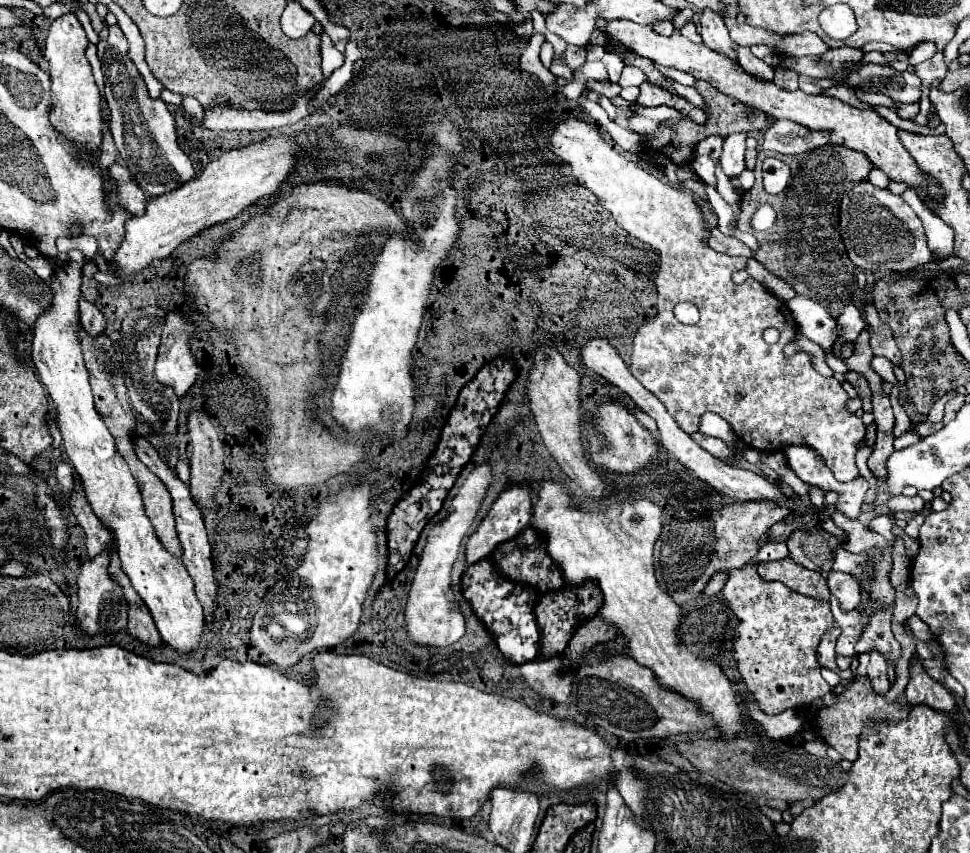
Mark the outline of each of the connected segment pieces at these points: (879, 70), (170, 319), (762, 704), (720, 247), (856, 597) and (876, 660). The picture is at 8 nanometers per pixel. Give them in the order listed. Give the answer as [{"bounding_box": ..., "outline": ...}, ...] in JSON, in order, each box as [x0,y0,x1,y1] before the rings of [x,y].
[{"bounding_box":[843,65,921,103],"outline":[[[863,65],[843,83],[883,93],[901,103],[915,103],[921,99],[921,79],[913,71],[895,71],[891,65]]]},{"bounding_box":[155,311,197,399],"outline":[[[179,311],[169,313],[161,333],[159,355],[155,363],[155,379],[175,391],[179,399],[187,395],[197,377],[195,357],[189,341],[193,337],[193,325]]]},{"bounding_box":[723,567,835,715],"outline":[[[741,567],[731,569],[727,585],[723,587],[723,595],[729,601],[729,607],[739,617],[737,637],[735,637],[735,659],[739,665],[739,673],[747,685],[747,689],[755,695],[759,709],[767,715],[777,715],[787,709],[797,709],[799,705],[807,705],[813,699],[831,691],[831,687],[821,677],[821,665],[817,663],[817,645],[821,635],[835,623],[829,603],[819,601],[801,593],[791,591],[783,583],[767,583],[757,575],[757,567]]]},{"bounding_box":[709,227,753,257],"outline":[[[713,227],[711,237],[709,237],[709,245],[717,251],[717,253],[727,253],[727,255],[743,255],[743,257],[751,257],[753,251],[743,245],[741,241],[733,239],[733,237],[725,237],[717,227]]]},{"bounding_box":[827,571,861,613],"outline":[[[831,571],[829,577],[827,577],[827,583],[829,583],[831,593],[839,599],[839,603],[841,603],[841,611],[843,611],[843,613],[853,611],[853,609],[861,603],[859,581],[853,579],[853,577],[849,577],[847,573]]]},{"bounding_box":[867,653,889,695],"outline":[[[869,653],[871,661],[867,667],[867,677],[869,683],[875,691],[879,691],[881,695],[885,695],[885,689],[889,689],[889,679],[887,679],[887,663],[881,657],[881,653]]]}]

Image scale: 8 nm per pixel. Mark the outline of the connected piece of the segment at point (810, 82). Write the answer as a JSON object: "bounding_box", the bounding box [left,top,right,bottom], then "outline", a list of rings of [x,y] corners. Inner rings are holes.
{"bounding_box":[799,77,823,95],"outline":[[[799,77],[799,89],[801,91],[805,91],[805,93],[809,93],[809,95],[819,95],[819,93],[823,93],[823,87],[821,85],[817,85],[815,83],[815,79],[811,79],[811,77]]]}

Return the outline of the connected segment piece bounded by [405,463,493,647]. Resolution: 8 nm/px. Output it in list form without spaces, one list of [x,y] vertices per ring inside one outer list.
[[[485,463],[475,467],[469,473],[467,481],[461,485],[459,493],[453,497],[449,515],[429,529],[427,545],[423,549],[421,563],[415,571],[413,585],[411,585],[411,591],[409,591],[409,603],[407,603],[407,609],[405,609],[407,631],[409,631],[409,639],[413,643],[447,647],[447,645],[453,645],[455,641],[459,641],[465,635],[465,617],[459,611],[459,607],[455,605],[457,599],[455,599],[453,589],[451,589],[451,567],[459,557],[461,543],[463,543],[465,535],[469,533],[469,527],[475,521],[477,511],[481,507],[481,501],[487,495],[487,489],[491,487],[491,483],[493,483],[491,467],[485,465]]]

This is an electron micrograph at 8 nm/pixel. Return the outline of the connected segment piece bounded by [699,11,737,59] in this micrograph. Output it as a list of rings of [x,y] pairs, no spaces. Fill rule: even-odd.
[[[701,11],[699,23],[701,23],[701,37],[703,37],[703,41],[709,49],[713,49],[717,53],[723,53],[731,59],[737,59],[735,51],[733,51],[733,41],[729,37],[729,31],[727,31],[723,19],[717,13]]]

